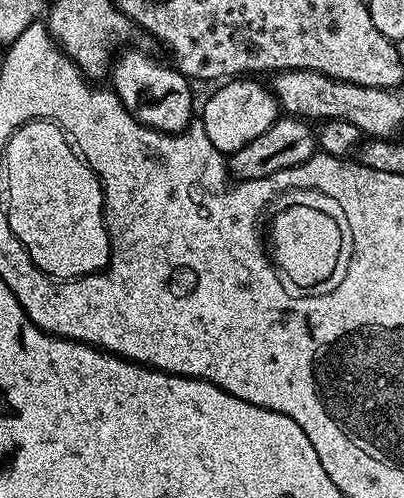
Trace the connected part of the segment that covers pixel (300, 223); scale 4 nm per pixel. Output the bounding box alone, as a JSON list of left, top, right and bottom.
[269,205,351,291]

